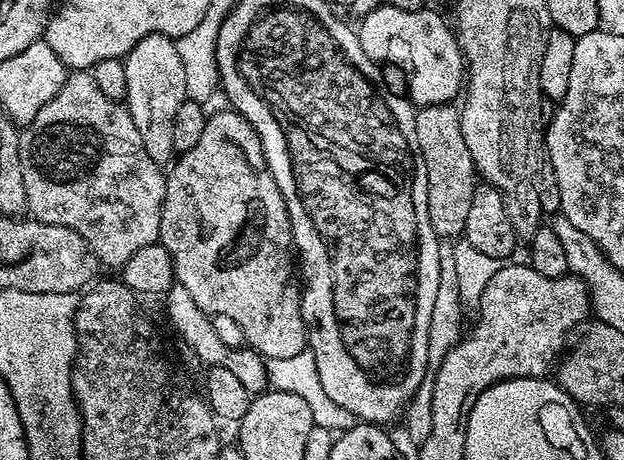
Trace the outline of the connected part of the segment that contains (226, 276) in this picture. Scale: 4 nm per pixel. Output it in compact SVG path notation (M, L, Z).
M234 109L216 110L208 118L205 130L201 132L201 138L198 139L197 145L193 145L193 149L182 152L170 164L166 176L167 188L161 209L159 242L163 244L165 249L169 249L171 258L175 260L175 278L187 290L189 297L193 297L193 301L197 301L197 305L206 315L233 317L233 321L237 321L237 325L241 325L241 329L245 333L246 346L253 351L258 351L264 360L297 357L297 353L308 350L309 328L303 319L303 296L301 283L297 278L297 255L293 250L291 240L291 222L287 212L287 202L285 197L281 197L281 189L277 189L277 181L273 181L273 173L269 173L265 153L261 149L261 141L258 133L253 129L253 125L249 125L249 121L245 121L245 117Z

